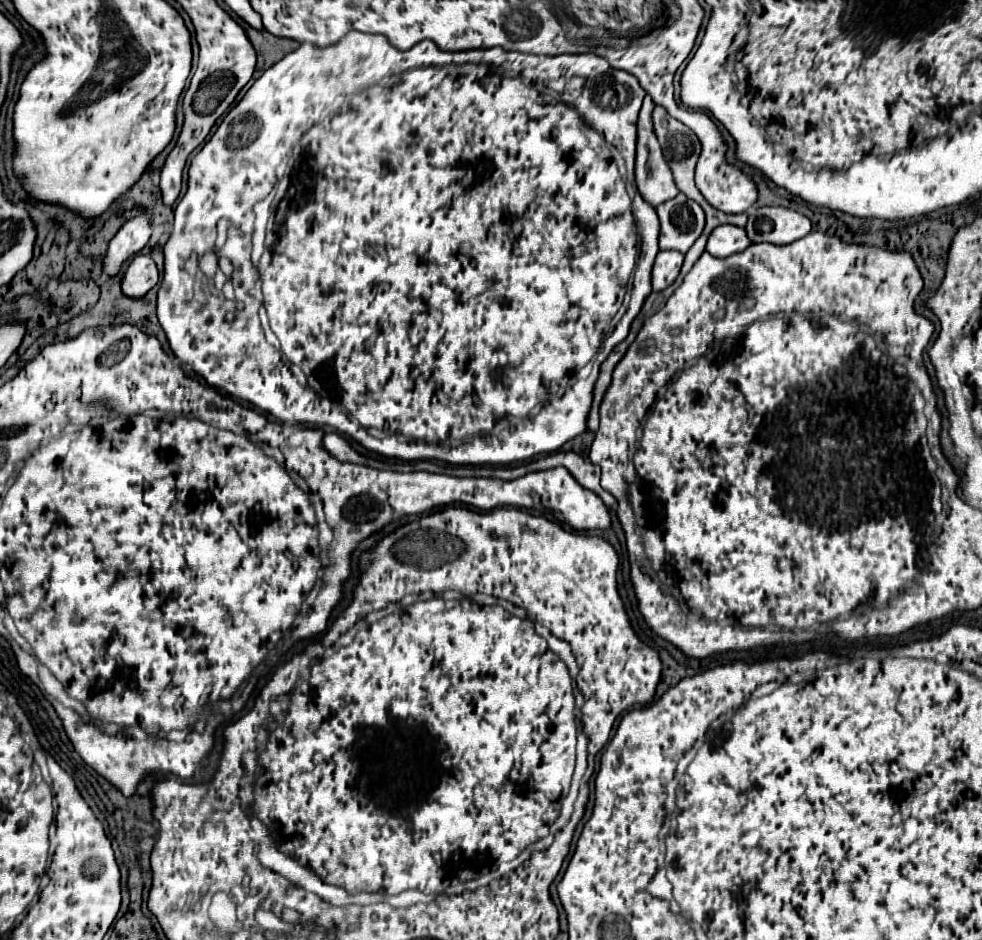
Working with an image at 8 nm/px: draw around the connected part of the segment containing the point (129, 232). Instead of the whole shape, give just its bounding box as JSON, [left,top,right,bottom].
[102,215,152,277]

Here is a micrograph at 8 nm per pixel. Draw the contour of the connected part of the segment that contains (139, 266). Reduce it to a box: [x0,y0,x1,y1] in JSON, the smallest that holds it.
[122,255,158,299]

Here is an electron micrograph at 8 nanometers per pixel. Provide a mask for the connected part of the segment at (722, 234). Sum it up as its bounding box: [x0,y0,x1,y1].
[706,225,750,257]

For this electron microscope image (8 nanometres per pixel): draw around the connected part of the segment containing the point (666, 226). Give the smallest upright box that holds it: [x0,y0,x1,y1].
[656,193,704,253]

